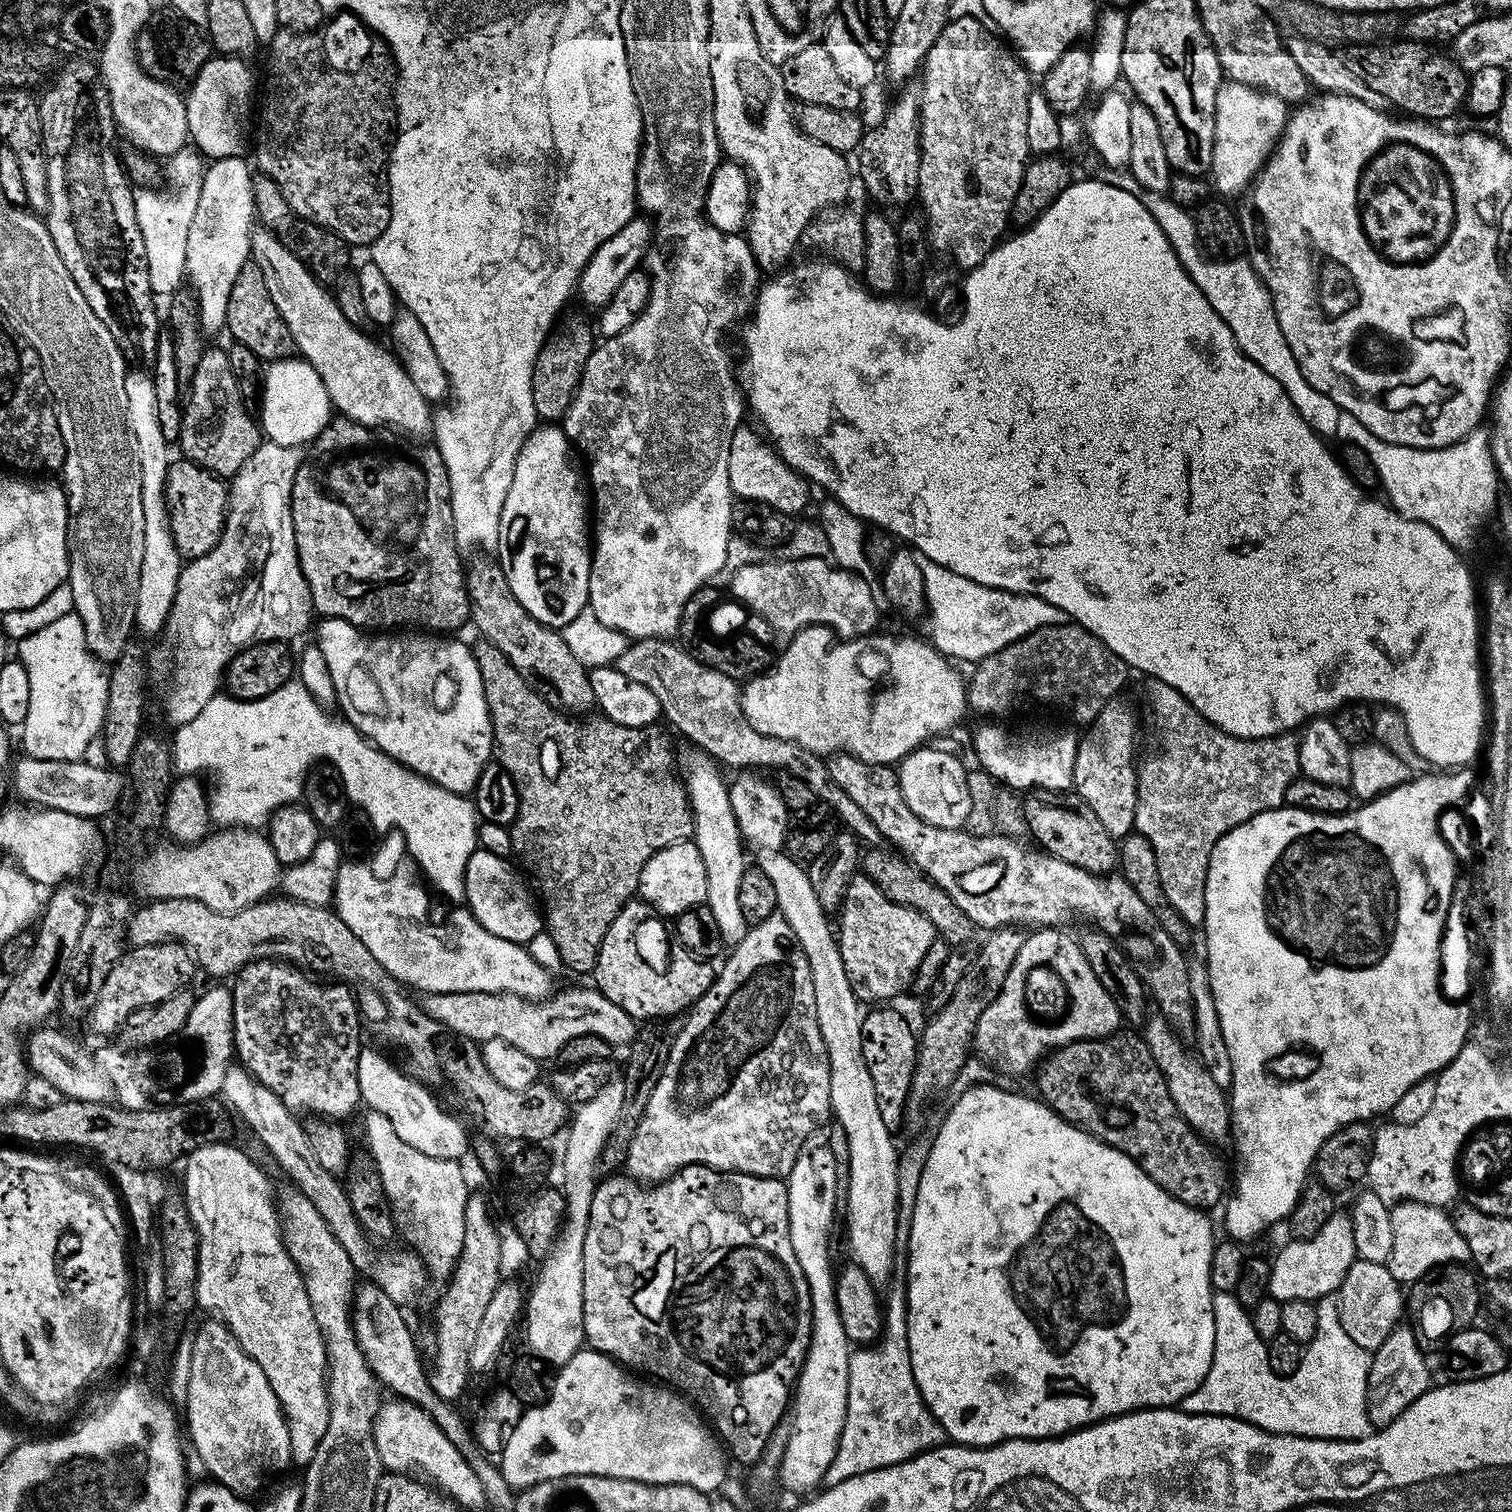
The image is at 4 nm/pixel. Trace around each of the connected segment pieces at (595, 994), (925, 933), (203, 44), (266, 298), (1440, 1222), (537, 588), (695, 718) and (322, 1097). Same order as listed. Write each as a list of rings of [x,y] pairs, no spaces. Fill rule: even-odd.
[[[595,987],[574,989],[572,996],[580,1001],[572,1000],[568,992],[559,992],[551,999],[539,1001],[535,1005],[536,1012],[528,1012],[534,1008],[533,1001],[517,999],[503,992],[434,992],[423,997],[422,1007],[449,1032],[465,1040],[505,1040],[530,1054],[537,1062],[544,1062],[547,1056],[555,1057],[570,1038],[597,1036],[613,1046],[628,1046],[636,1039],[637,1021]]]
[[[863,874],[849,882],[844,900],[838,909],[838,943],[846,974],[861,1001],[888,1002],[891,996],[909,991],[926,950],[936,939],[936,927],[918,910],[890,902],[878,886]]]
[[[168,10],[165,16],[153,15],[136,38],[136,61],[146,74],[173,86],[191,85],[206,61],[213,59],[212,41],[202,31],[201,25],[186,22],[178,13]]]
[[[251,262],[242,266],[230,290],[230,302],[226,306],[226,332],[233,336],[231,339],[235,343],[246,346],[246,350],[254,350],[261,362],[287,360],[296,347],[286,322],[278,314],[278,306],[274,306],[274,298],[270,298],[270,290],[266,290],[262,270]]]
[[[1413,1200],[1400,1201],[1391,1207],[1393,1246],[1387,1266],[1401,1285],[1410,1286],[1440,1264],[1467,1263],[1471,1259],[1469,1244],[1453,1226],[1452,1216],[1446,1213],[1445,1209]]]
[[[537,426],[526,438],[514,466],[514,478],[506,494],[506,502],[500,515],[500,529],[496,535],[494,551],[497,552],[500,569],[506,574],[506,582],[522,602],[524,609],[538,622],[557,630],[576,618],[588,603],[588,583],[592,569],[590,547],[590,496],[586,491],[586,476],[576,469],[572,461],[574,445],[563,427]]]
[[[668,638],[655,640],[633,639],[619,654],[614,666],[626,678],[634,678],[634,682],[642,682],[660,703],[663,719],[669,720],[688,740],[693,740],[697,749],[703,750],[721,765],[729,764],[735,770],[783,770],[790,774],[798,774],[810,790],[814,790],[817,801],[829,804],[840,815],[845,829],[853,833],[858,841],[868,846],[880,846],[885,843],[884,836],[862,814],[862,806],[834,782],[828,773],[828,765],[816,753],[806,750],[789,740],[774,738],[762,734],[754,728],[744,713],[742,688],[737,680],[706,666],[701,660],[692,657],[679,643]]]
[[[255,959],[241,968],[240,981],[230,988],[235,1053],[253,1078],[273,1091],[292,1113],[316,1113],[344,1122],[362,1104],[358,1090],[360,1008],[347,984],[319,984],[307,971],[299,970],[304,971],[279,959]]]

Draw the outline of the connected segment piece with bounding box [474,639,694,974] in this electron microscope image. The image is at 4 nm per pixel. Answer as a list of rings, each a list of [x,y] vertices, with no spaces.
[[[481,639],[480,645],[475,645],[474,651],[478,670],[482,674],[482,690],[486,694],[486,706],[488,717],[492,719],[492,742],[494,745],[494,756],[500,765],[514,778],[518,786],[518,798],[520,799],[520,813],[510,826],[512,834],[512,851],[515,859],[532,868],[536,875],[535,887],[540,887],[539,895],[542,897],[542,912],[546,917],[546,931],[552,936],[554,944],[558,948],[561,962],[565,969],[572,972],[595,973],[596,959],[602,946],[602,938],[606,938],[606,930],[610,930],[610,922],[618,918],[622,906],[626,906],[629,900],[637,895],[639,890],[639,879],[642,868],[654,854],[658,854],[664,847],[674,846],[675,843],[687,841],[693,835],[694,825],[692,823],[692,809],[688,802],[688,789],[681,777],[678,775],[678,764],[672,761],[672,748],[668,740],[660,732],[655,732],[655,727],[631,728],[622,726],[618,722],[609,720],[603,714],[596,714],[593,720],[573,718],[565,714],[559,707],[553,706],[545,697],[541,696],[527,680],[514,670],[514,666],[489,640]]]

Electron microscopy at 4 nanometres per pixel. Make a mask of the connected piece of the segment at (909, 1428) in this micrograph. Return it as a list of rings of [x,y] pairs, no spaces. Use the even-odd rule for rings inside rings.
[[[914,1142],[905,1154],[897,1159],[899,1210],[898,1227],[895,1231],[894,1266],[892,1279],[888,1283],[884,1298],[884,1330],[877,1347],[870,1356],[871,1349],[860,1346],[849,1353],[850,1367],[847,1374],[847,1414],[838,1450],[834,1461],[826,1470],[823,1483],[832,1487],[858,1474],[870,1470],[888,1468],[911,1460],[920,1452],[940,1447],[947,1443],[945,1430],[932,1416],[914,1380],[913,1366],[910,1364],[909,1316],[908,1316],[908,1266],[910,1229],[913,1222],[914,1206],[917,1204],[918,1183],[931,1143]]]

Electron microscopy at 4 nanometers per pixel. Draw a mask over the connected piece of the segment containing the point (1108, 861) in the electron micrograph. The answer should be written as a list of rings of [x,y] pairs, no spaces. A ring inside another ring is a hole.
[[[1032,790],[1027,793],[1024,800],[1024,820],[1028,823],[1028,828],[1032,831],[1032,836],[1037,840],[1039,847],[1047,852],[1049,856],[1058,858],[1062,862],[1070,862],[1087,872],[1097,874],[1108,874],[1117,867],[1118,864],[1118,844],[1110,834],[1106,834],[1106,829],[1102,827],[1102,822],[1094,815],[1094,810],[1082,802],[1082,798],[1066,792],[1045,792],[1043,790]]]

